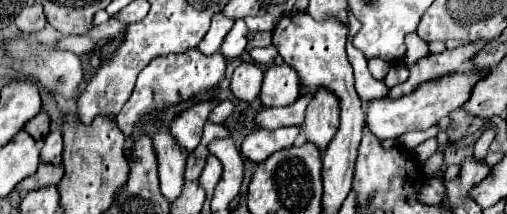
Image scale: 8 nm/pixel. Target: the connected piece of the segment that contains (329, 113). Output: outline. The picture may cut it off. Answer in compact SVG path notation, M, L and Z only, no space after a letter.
M320 87L306 109L306 121L302 131L310 143L314 143L318 149L326 149L338 125L340 125L340 101L330 89Z

